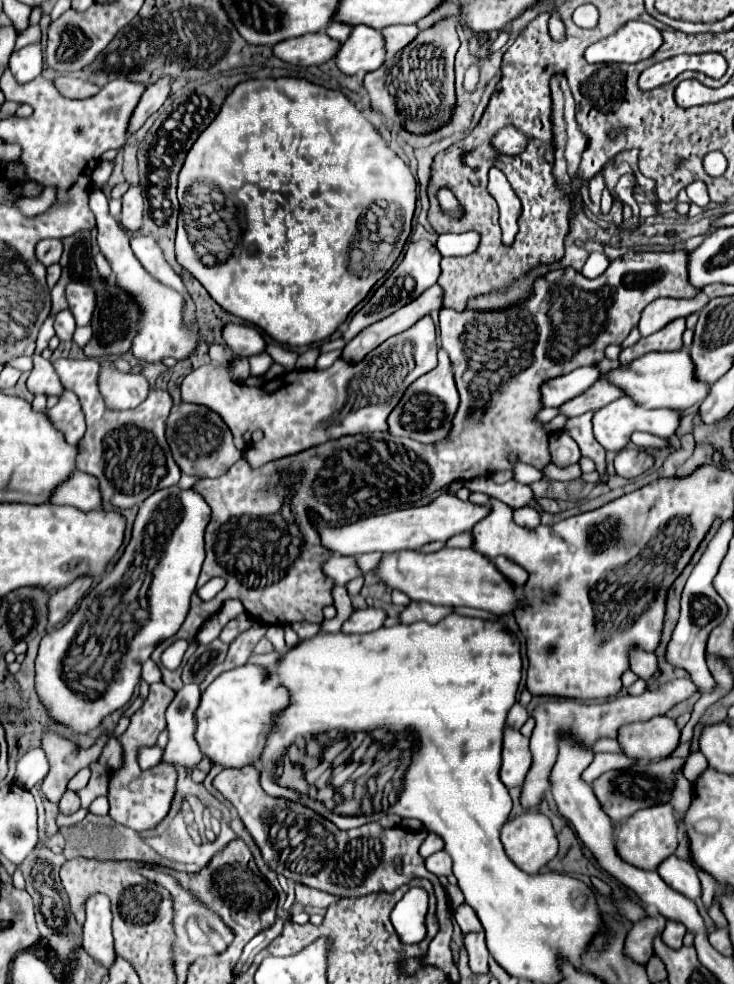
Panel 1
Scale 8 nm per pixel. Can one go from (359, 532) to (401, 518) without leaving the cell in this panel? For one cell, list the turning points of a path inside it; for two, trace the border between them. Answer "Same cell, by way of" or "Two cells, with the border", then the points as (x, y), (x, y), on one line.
Same cell, by way of (380, 530)

